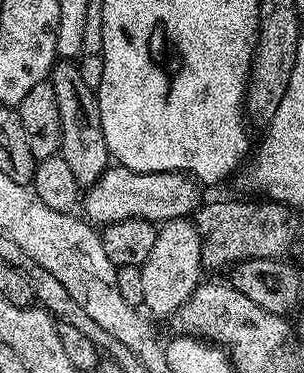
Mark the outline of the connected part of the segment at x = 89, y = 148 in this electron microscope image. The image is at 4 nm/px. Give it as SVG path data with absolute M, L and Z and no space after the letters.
M58 61L52 67L48 81L54 90L58 112L62 118L62 141L60 144L60 154L62 159L72 169L72 174L76 176L79 188L89 189L100 181L100 177L106 172L106 168L111 166L112 156L108 145L104 141L104 125L100 125L100 105L93 86L86 84L86 79L74 68L75 64L70 61Z

